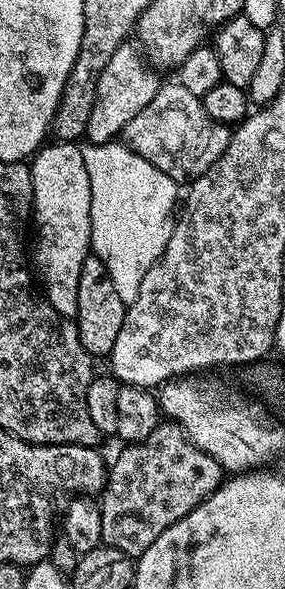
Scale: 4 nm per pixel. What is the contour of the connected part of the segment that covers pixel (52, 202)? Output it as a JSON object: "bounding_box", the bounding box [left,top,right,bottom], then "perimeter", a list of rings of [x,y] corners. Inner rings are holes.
{"bounding_box":[30,141,91,319],"perimeter":[[[52,141],[30,159],[33,184],[33,234],[35,251],[30,251],[33,274],[48,304],[63,318],[77,319],[77,290],[81,264],[91,249],[91,189],[85,172],[83,151],[75,142]]]}

